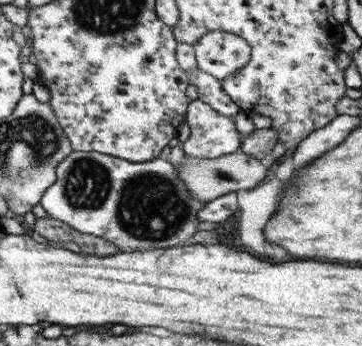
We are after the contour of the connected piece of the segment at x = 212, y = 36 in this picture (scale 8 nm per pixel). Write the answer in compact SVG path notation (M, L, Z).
M207 32L192 46L199 69L221 81L245 67L251 57L247 41L229 32Z

